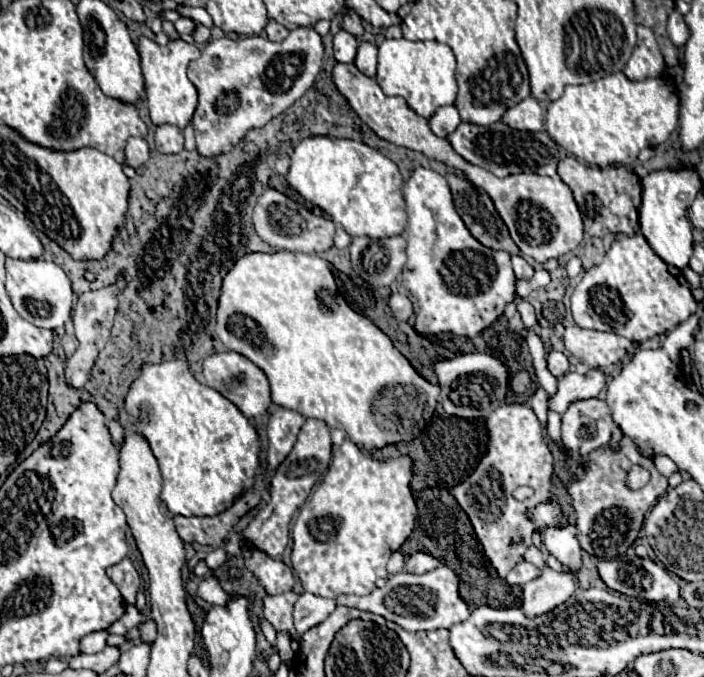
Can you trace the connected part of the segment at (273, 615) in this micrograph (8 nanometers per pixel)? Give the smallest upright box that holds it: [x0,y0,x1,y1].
[265,592,297,640]

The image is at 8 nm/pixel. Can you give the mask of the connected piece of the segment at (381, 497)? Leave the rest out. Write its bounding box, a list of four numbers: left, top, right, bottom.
[291,438,417,598]

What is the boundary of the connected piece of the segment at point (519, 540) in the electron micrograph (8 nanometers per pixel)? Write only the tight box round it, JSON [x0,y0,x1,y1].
[451,404,567,578]

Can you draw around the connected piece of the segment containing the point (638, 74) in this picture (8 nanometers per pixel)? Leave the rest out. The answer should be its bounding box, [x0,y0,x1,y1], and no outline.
[623,26,665,80]

